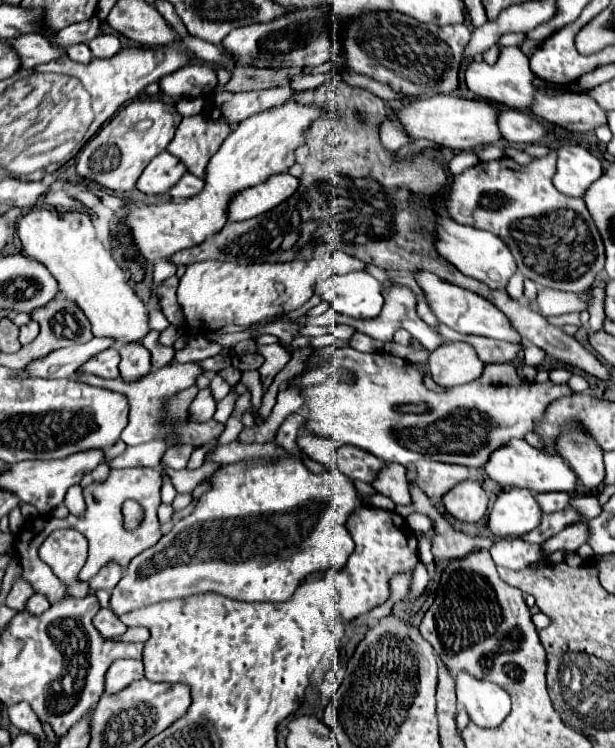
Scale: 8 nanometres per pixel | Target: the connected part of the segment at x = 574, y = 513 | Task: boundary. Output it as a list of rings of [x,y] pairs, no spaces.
[[[569,505],[565,511],[543,515],[541,525],[537,529],[529,531],[527,535],[523,535],[523,539],[529,541],[529,543],[545,543],[549,537],[557,535],[557,531],[563,531],[565,527],[569,527],[573,523],[579,523],[579,521],[581,521],[579,511]]]

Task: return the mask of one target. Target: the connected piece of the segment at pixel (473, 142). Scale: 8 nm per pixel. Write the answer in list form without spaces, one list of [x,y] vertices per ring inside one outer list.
[[[435,95],[435,97],[415,97],[405,103],[403,111],[395,111],[397,119],[403,123],[405,131],[415,139],[429,139],[439,145],[457,149],[457,151],[477,151],[485,145],[495,145],[501,139],[497,127],[497,115],[501,109],[491,101],[483,99],[463,99],[457,95]]]

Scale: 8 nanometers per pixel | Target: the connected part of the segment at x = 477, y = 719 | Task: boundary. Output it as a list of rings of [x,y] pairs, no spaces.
[[[459,671],[457,681],[457,701],[467,709],[473,723],[481,727],[497,727],[511,711],[509,693],[497,683],[473,679],[473,675]]]

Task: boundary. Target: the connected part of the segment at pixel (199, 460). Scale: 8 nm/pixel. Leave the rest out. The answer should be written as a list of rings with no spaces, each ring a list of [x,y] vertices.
[[[211,441],[209,445],[205,445],[205,447],[201,447],[201,449],[195,449],[195,451],[191,453],[191,457],[189,457],[187,469],[197,469],[197,467],[201,467],[201,465],[203,465],[203,459],[205,459],[205,451],[207,451],[213,443],[215,443],[215,441]]]

